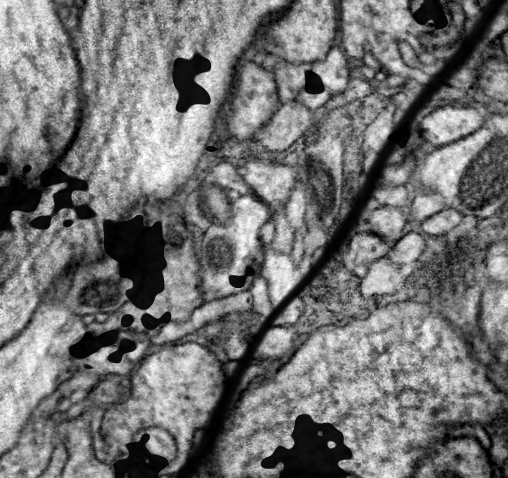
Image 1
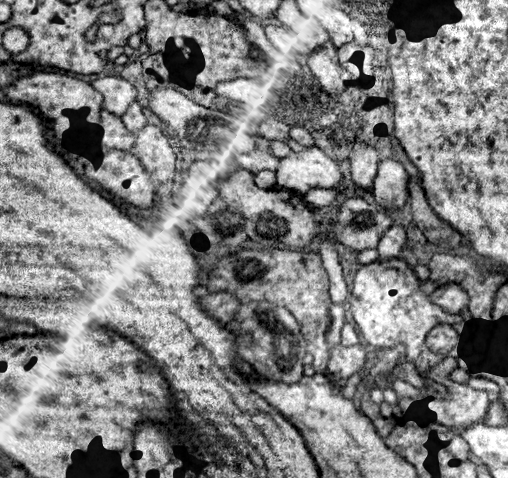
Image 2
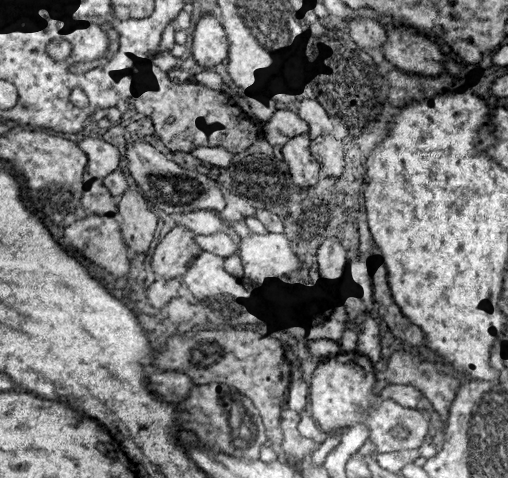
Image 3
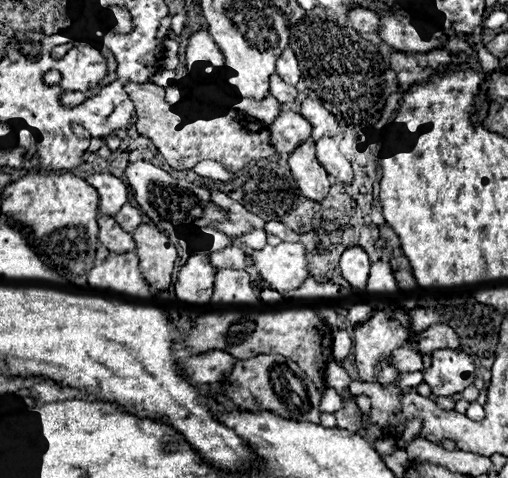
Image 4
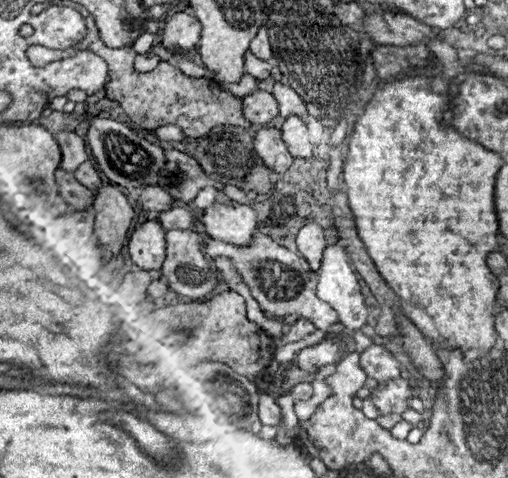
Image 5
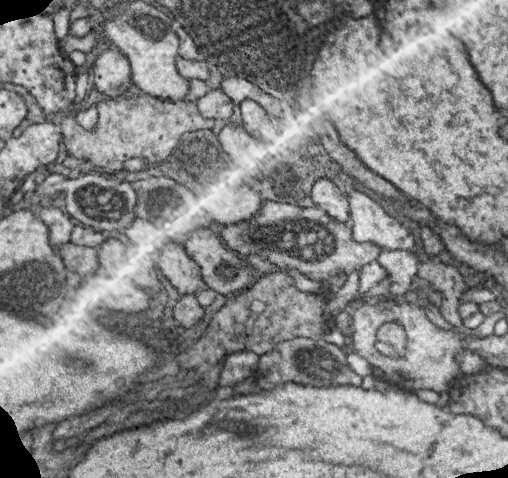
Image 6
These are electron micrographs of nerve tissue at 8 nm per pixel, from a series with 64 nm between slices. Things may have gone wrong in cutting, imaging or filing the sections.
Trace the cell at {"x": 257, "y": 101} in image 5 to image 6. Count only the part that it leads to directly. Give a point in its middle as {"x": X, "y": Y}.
{"x": 216, "y": 105}

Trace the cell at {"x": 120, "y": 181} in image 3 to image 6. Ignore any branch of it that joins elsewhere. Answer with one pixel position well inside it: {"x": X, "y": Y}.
{"x": 82, "y": 235}

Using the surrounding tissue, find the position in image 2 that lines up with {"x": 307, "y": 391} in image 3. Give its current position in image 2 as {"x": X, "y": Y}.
{"x": 347, "y": 302}

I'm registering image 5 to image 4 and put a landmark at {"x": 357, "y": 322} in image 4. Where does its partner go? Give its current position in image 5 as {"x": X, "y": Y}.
{"x": 303, "y": 338}

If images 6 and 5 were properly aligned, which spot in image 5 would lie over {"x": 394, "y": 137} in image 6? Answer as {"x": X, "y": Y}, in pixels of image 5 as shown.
{"x": 394, "y": 219}

